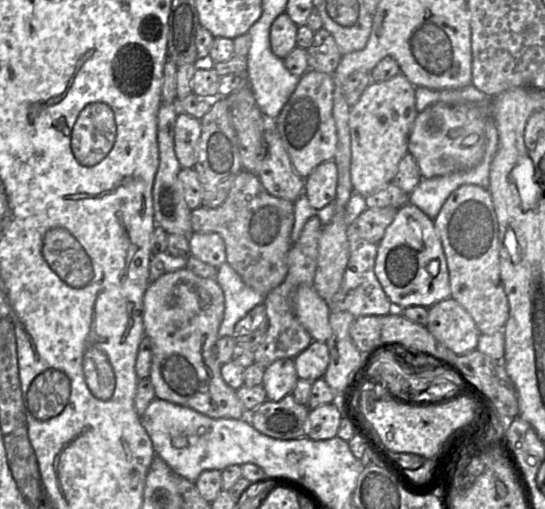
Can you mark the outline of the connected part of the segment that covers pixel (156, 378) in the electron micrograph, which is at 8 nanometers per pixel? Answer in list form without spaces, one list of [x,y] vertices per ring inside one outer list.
[[[188,268],[161,275],[151,282],[143,297],[143,323],[145,336],[151,341],[151,367],[149,379],[155,398],[191,408],[210,418],[244,418],[248,413],[236,395],[236,390],[226,384],[217,360],[216,341],[225,310],[224,294],[215,279],[203,278]]]

